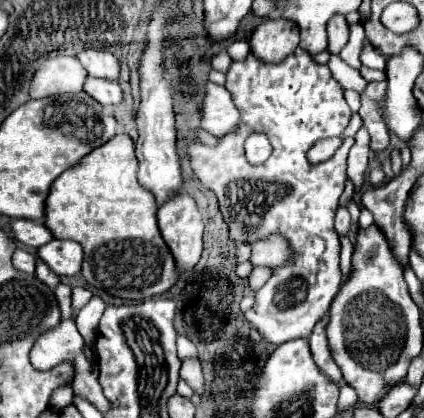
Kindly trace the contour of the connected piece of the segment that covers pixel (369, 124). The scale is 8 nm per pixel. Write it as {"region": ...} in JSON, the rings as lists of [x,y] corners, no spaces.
{"region":[[[386,80],[382,81],[382,84],[378,82],[370,82],[362,94],[362,106],[358,110],[358,114],[362,116],[364,120],[364,126],[368,128],[370,132],[370,138],[372,138],[372,144],[370,148],[372,150],[384,150],[388,146],[388,128],[386,128],[386,122],[383,120],[379,102],[383,99],[386,90]]]}

